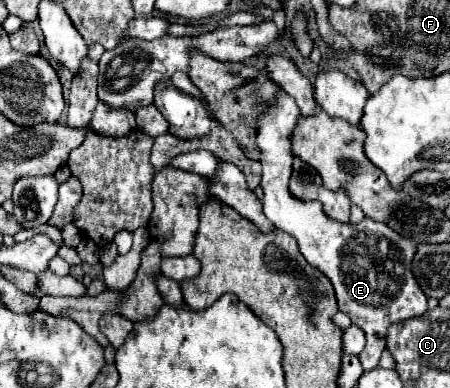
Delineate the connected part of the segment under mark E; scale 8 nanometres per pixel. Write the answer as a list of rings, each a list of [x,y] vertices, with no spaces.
[[[280,91],[274,101],[256,119],[256,147],[260,151],[262,165],[262,211],[266,219],[280,231],[290,233],[298,241],[298,249],[304,259],[320,269],[334,285],[338,309],[346,313],[354,325],[358,325],[366,335],[366,347],[358,355],[362,367],[374,369],[382,351],[386,349],[384,335],[388,327],[396,321],[410,317],[420,317],[428,311],[426,295],[412,275],[412,257],[416,255],[418,243],[400,237],[394,229],[372,219],[362,223],[338,223],[328,219],[320,209],[318,201],[298,201],[288,191],[288,181],[292,175],[292,145],[290,133],[296,127],[300,111],[294,99]]]

